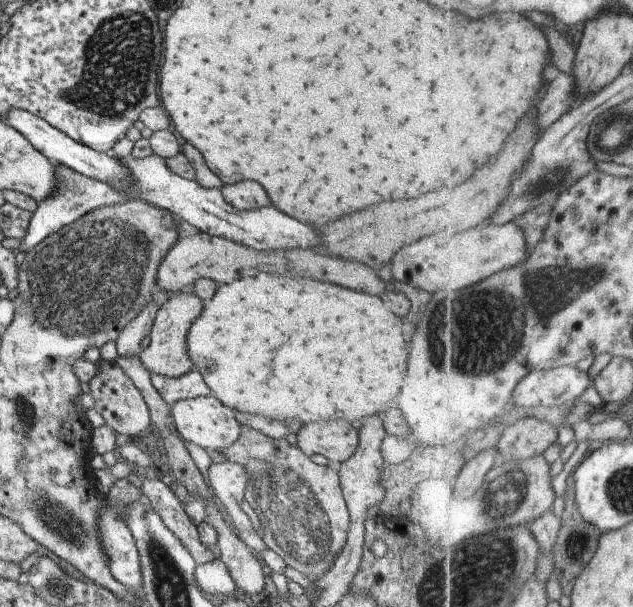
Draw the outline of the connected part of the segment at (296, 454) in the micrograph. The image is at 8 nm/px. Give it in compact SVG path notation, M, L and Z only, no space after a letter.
M239 424L238 438L220 453L227 461L246 467L252 486L248 492L252 492L252 508L260 516L266 548L310 580L322 575L343 547L349 525L336 466L314 463L284 438L266 437L246 424Z

